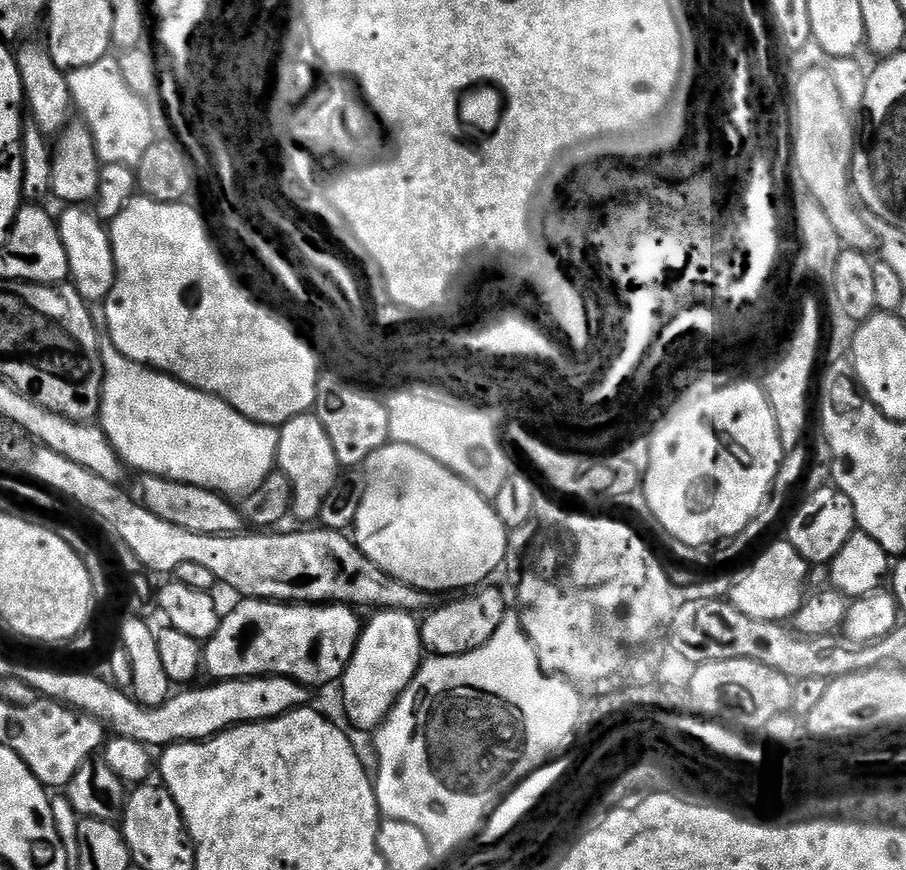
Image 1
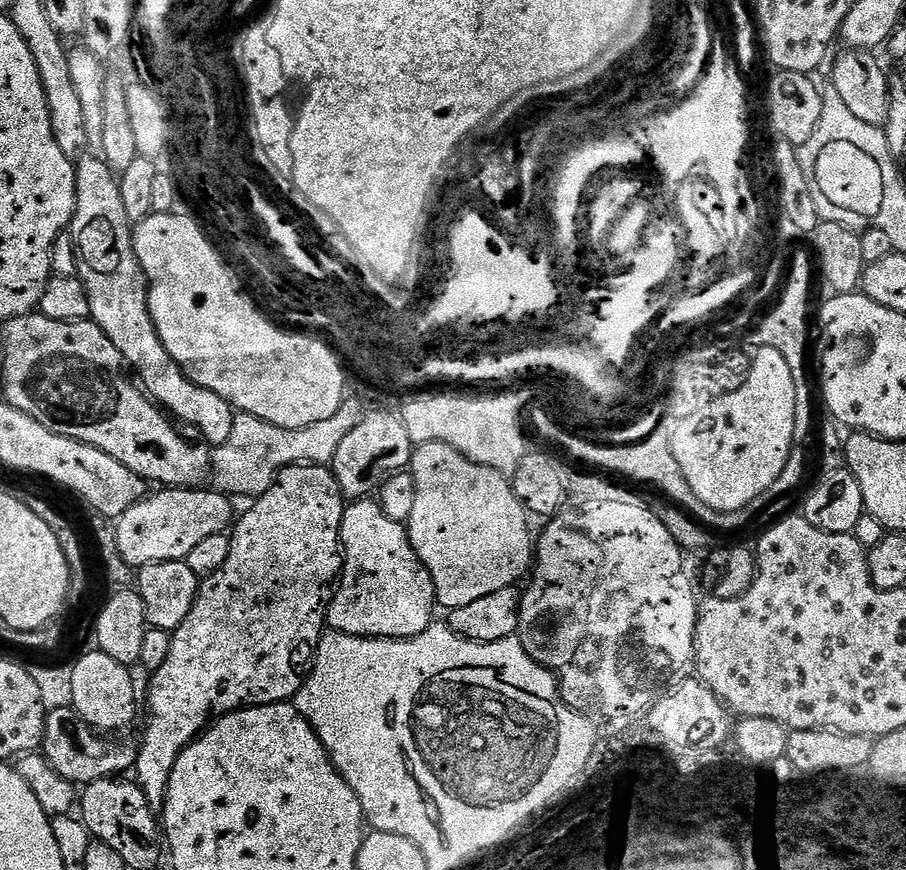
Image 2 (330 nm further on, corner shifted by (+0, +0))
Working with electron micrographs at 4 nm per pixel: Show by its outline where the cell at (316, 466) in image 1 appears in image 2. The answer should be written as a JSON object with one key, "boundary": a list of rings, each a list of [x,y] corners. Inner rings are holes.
{"boundary":[[[291,464],[276,474],[276,479],[260,496],[255,497],[252,509],[244,517],[235,521],[230,532],[230,554],[221,568],[214,574],[203,577],[200,581],[200,592],[196,595],[190,614],[186,614],[186,622],[178,626],[172,633],[170,654],[166,662],[162,662],[159,670],[151,673],[152,685],[148,688],[148,725],[144,728],[144,741],[141,739],[136,754],[134,769],[135,783],[139,784],[142,794],[146,794],[146,802],[153,810],[164,807],[164,799],[168,793],[168,783],[174,762],[180,757],[180,752],[188,747],[201,732],[205,731],[217,718],[236,712],[240,708],[255,708],[257,704],[282,704],[291,701],[300,690],[302,676],[299,676],[300,663],[320,643],[322,633],[326,628],[328,606],[332,599],[334,585],[337,583],[342,567],[342,549],[340,546],[340,527],[346,507],[346,497],[338,486],[336,475],[331,467],[323,464]]]}

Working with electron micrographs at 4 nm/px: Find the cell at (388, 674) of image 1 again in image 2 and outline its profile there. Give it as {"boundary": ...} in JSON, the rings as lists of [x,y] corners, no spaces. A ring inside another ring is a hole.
{"boundary":[[[356,498],[345,507],[342,526],[340,527],[340,546],[342,549],[342,567],[338,577],[338,583],[335,585],[332,599],[328,606],[328,614],[326,617],[327,627],[331,629],[331,631],[345,632],[351,636],[370,636],[373,638],[401,640],[407,636],[422,634],[422,630],[426,630],[433,624],[434,616],[432,616],[432,611],[437,611],[438,601],[436,599],[436,591],[434,590],[434,582],[430,578],[430,570],[426,570],[426,566],[418,558],[414,546],[408,541],[407,527],[405,527],[403,523],[388,517],[379,502],[372,498]]]}

